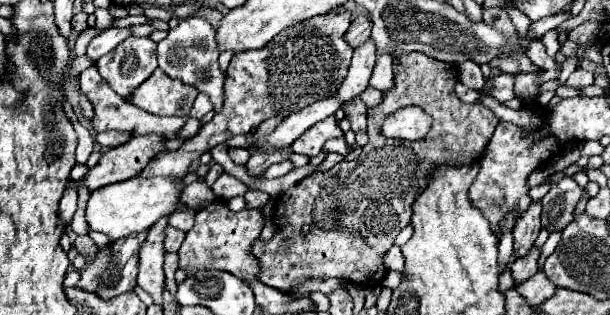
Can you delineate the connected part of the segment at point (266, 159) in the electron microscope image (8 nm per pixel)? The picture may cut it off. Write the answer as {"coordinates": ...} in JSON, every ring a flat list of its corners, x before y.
{"coordinates":[[288,147,288,149,284,149,284,153,272,153,272,155,254,153,254,155,250,157,250,161,246,163,246,171,248,171,248,175,252,175,252,177,260,179,260,177,262,177,262,173,264,173,270,165,274,165,276,161,284,161,284,159,288,159,290,155,292,155,290,147]]}

